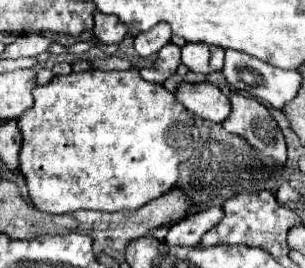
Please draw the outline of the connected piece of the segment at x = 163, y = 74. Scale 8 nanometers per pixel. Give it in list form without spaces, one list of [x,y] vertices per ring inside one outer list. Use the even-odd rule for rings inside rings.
[[[167,43],[159,55],[157,55],[157,61],[147,67],[147,69],[141,69],[141,75],[145,81],[151,81],[151,83],[165,83],[175,71],[177,67],[181,65],[181,49],[173,43]]]

